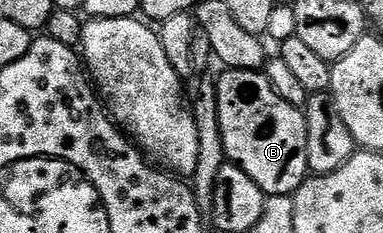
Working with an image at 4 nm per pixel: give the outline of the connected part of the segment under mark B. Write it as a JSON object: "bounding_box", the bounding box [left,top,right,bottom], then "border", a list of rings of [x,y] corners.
{"bounding_box":[216,69,309,196],"border":[[[224,69],[223,75],[219,74],[216,81],[217,92],[217,112],[219,113],[220,122],[220,138],[224,144],[224,152],[226,157],[230,159],[234,165],[241,167],[247,173],[249,180],[253,180],[253,184],[257,184],[257,188],[261,188],[261,192],[268,196],[287,196],[294,195],[297,188],[301,188],[301,184],[309,176],[307,169],[307,115],[302,109],[294,107],[288,101],[283,100],[274,90],[274,85],[267,78],[267,75],[257,70],[229,70]]]}

